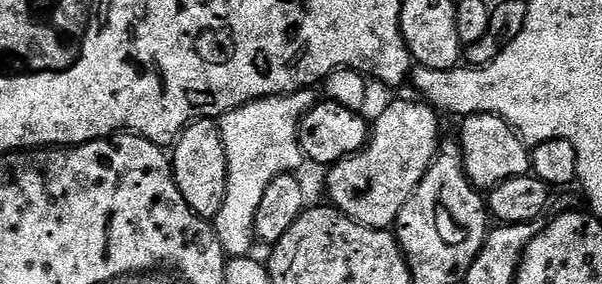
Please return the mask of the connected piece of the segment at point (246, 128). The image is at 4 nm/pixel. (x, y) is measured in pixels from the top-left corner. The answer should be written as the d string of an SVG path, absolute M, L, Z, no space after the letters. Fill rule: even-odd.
M310 88L279 97L262 97L230 109L218 118L221 139L227 156L227 193L220 213L213 218L215 234L221 239L221 247L228 258L245 257L257 245L255 216L257 207L269 183L282 173L295 173L299 164L304 164L303 149L299 146L299 124L301 119L316 104Z

